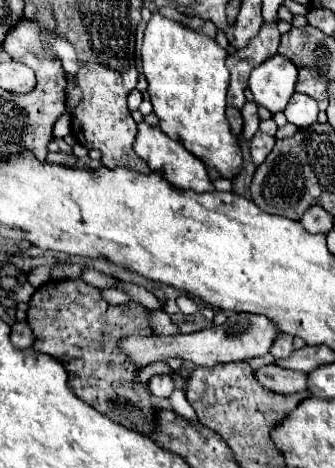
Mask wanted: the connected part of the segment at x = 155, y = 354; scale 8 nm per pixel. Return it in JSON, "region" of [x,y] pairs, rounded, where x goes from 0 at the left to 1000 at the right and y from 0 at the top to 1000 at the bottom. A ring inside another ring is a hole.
{"region":[[[690,671],[678,679],[672,692],[660,697],[636,697],[618,705],[594,705],[576,714],[528,714],[528,718],[385,718],[373,726],[355,731],[361,748],[409,774],[409,782],[439,782],[451,774],[499,774],[504,765],[540,765],[540,769],[564,769],[582,782],[642,782],[642,778],[678,778],[678,774],[719,774],[719,769],[743,769],[761,761],[791,761],[815,735],[815,726],[827,722],[833,705],[821,701],[821,692],[809,684],[797,684],[791,675],[767,675],[767,671]]]}

